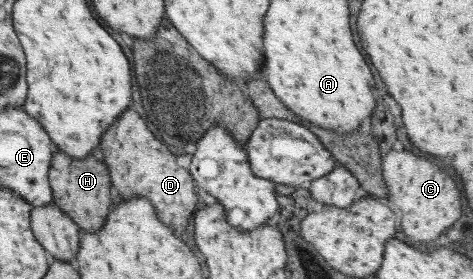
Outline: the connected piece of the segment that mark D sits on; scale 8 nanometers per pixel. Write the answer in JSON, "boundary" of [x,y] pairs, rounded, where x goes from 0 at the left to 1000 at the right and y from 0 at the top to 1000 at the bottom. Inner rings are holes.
{"boundary":[[[285,398],[260,405],[260,419],[222,477],[207,556],[233,620],[235,663],[247,677],[256,720],[304,706],[332,756],[336,792],[370,828],[387,828],[400,778],[416,749],[421,710],[414,659],[397,602],[389,602],[355,530],[351,509],[332,502],[307,434]]]}

